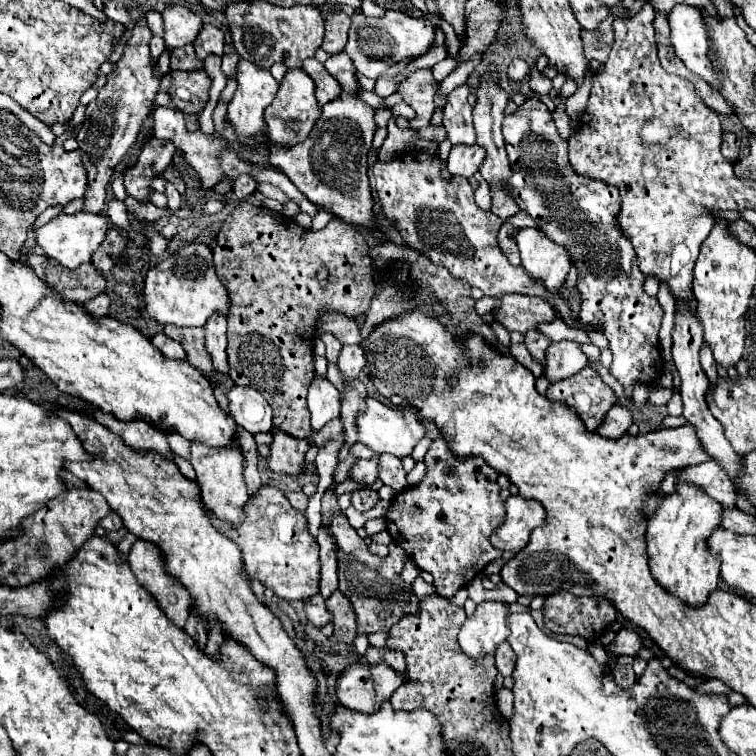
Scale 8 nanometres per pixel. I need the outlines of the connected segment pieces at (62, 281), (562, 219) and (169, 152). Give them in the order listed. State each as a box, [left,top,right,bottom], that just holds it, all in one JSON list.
[[29,255,105,305],[503,99,663,395],[123,139,175,203]]

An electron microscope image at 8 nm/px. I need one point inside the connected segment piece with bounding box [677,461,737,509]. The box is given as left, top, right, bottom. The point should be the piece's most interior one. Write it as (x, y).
(709, 476)

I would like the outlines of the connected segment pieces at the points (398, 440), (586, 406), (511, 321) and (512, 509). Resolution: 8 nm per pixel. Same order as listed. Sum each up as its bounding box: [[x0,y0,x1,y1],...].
[[357,397,427,459],[547,367,617,431],[493,295,557,333],[491,497,545,551]]

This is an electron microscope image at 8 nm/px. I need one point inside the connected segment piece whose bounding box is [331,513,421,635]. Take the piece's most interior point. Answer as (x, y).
(372, 584)

